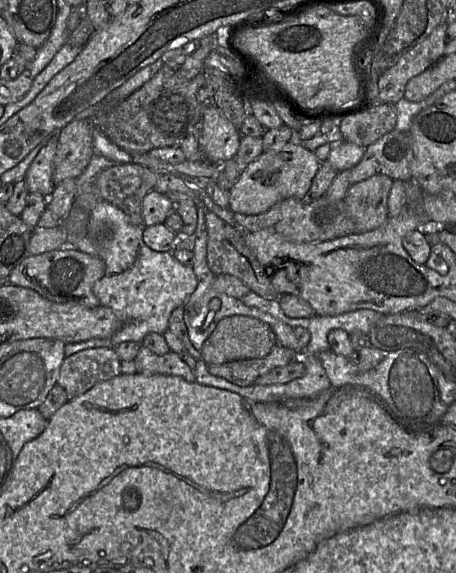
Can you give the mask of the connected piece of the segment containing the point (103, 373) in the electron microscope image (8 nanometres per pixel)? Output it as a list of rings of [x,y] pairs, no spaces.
[[[89,348],[65,357],[56,384],[61,386],[69,400],[74,399],[99,382],[106,381],[121,374],[121,361],[114,348]]]

